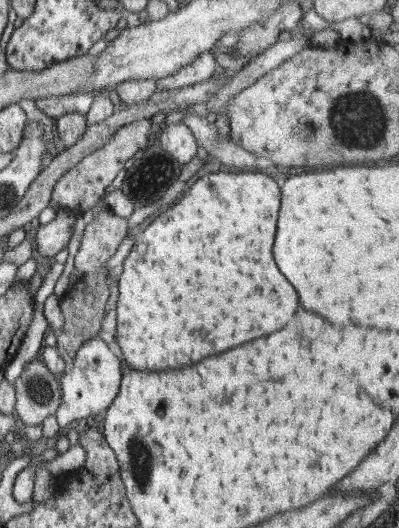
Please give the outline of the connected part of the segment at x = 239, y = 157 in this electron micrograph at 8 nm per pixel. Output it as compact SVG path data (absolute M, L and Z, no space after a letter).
M187 111L182 122L191 128L201 151L210 160L221 160L223 164L229 164L229 168L254 170L259 154L253 154L243 146L235 144L230 135L220 138L218 128L205 117L189 114Z

